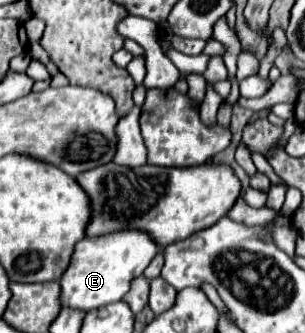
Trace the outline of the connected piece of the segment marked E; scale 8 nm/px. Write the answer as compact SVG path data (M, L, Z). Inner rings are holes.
M125 229L121 233L107 233L105 237L85 237L75 245L69 269L61 277L61 303L75 309L99 309L113 301L121 301L135 277L143 275L145 267L157 255L157 243L149 233L139 229Z

